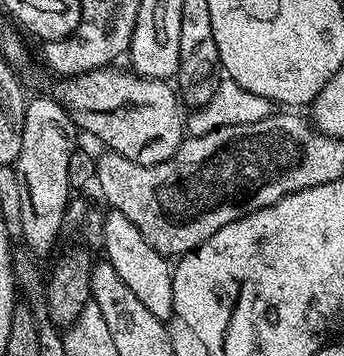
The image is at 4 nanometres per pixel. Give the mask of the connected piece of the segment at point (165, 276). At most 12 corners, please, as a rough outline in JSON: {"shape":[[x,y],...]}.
{"shape":[[123,213],[100,227],[103,258],[154,317],[171,320],[169,260]]}

